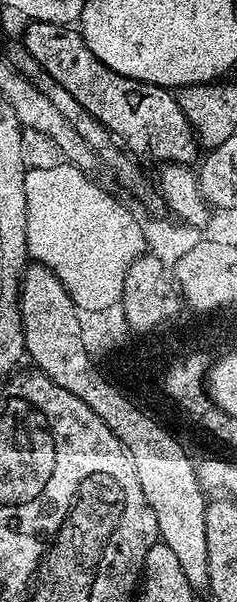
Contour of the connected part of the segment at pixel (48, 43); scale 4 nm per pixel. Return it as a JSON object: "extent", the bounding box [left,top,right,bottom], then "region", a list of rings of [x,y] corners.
{"extent":[20,21,200,166],"region":[[[30,21],[27,29],[23,31],[20,44],[26,53],[40,63],[40,67],[52,75],[80,103],[87,109],[100,124],[109,129],[115,138],[135,158],[147,157],[150,161],[169,163],[172,165],[189,166],[193,157],[200,153],[200,145],[196,140],[196,134],[190,128],[186,116],[178,105],[178,98],[169,88],[153,85],[140,79],[132,79],[112,71],[86,46],[81,32],[77,28],[65,25],[53,25],[47,21]]]}

